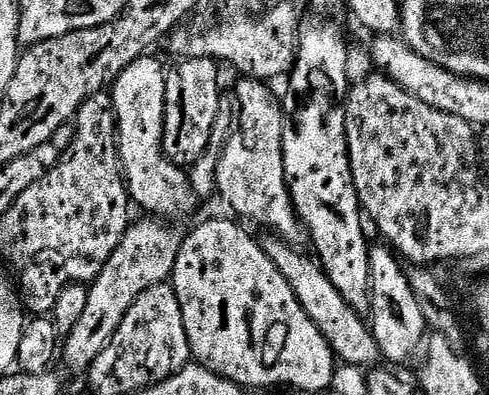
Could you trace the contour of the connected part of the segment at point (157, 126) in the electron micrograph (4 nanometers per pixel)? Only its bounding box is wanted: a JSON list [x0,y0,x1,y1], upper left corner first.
[110,55,198,219]

